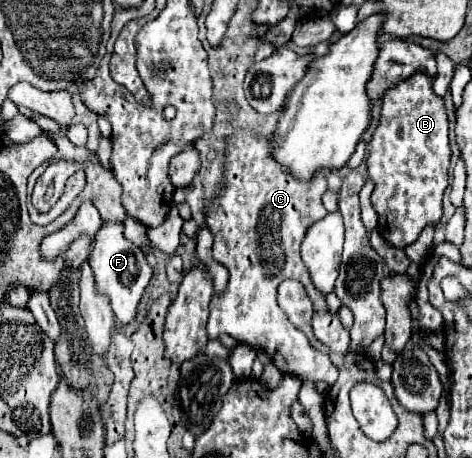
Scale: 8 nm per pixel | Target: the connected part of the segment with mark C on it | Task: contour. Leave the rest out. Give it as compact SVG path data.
M237 129L225 147L223 185L225 189L209 205L207 225L215 239L213 259L229 271L229 281L209 303L209 339L227 333L239 343L263 349L283 373L295 375L301 381L325 381L333 385L339 371L329 355L313 349L307 337L293 327L277 305L277 285L289 277L301 281L315 309L315 337L333 353L347 353L349 331L343 327L339 315L329 311L325 295L317 291L301 259L301 241L307 229L327 215L321 203L327 191L325 175L317 173L309 181L297 181L289 169L273 157L269 137L259 135L257 129Z

